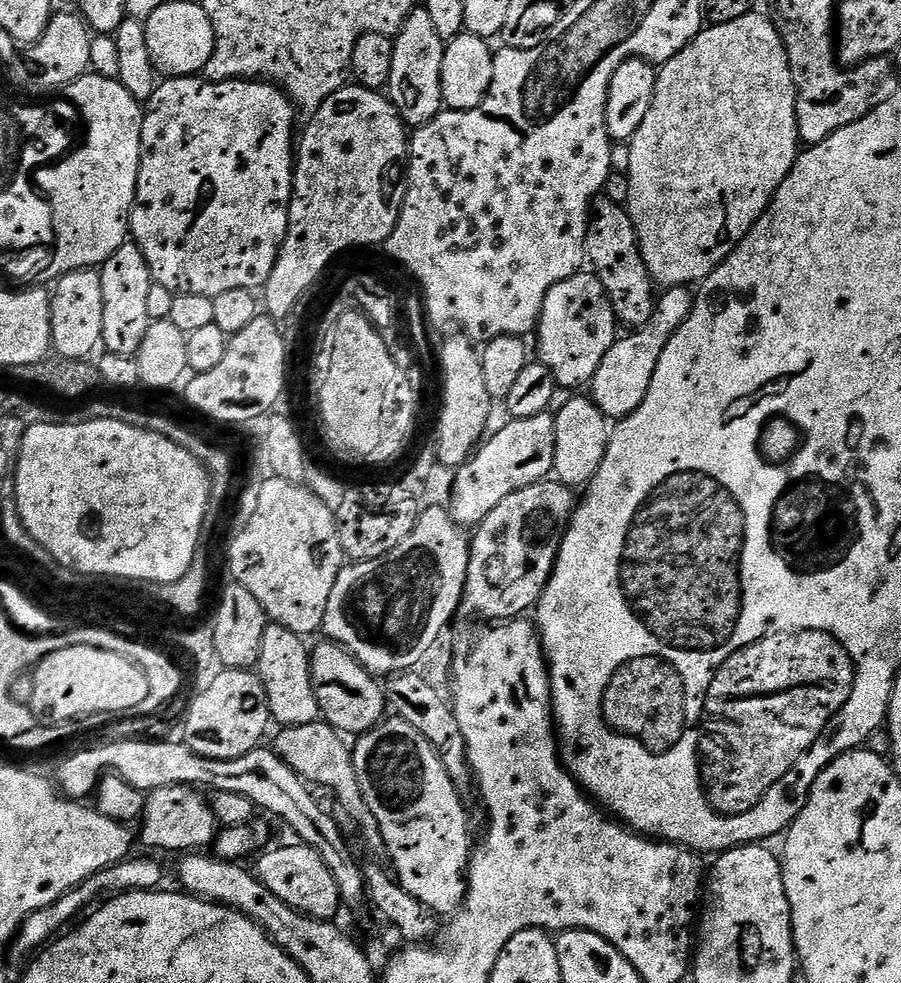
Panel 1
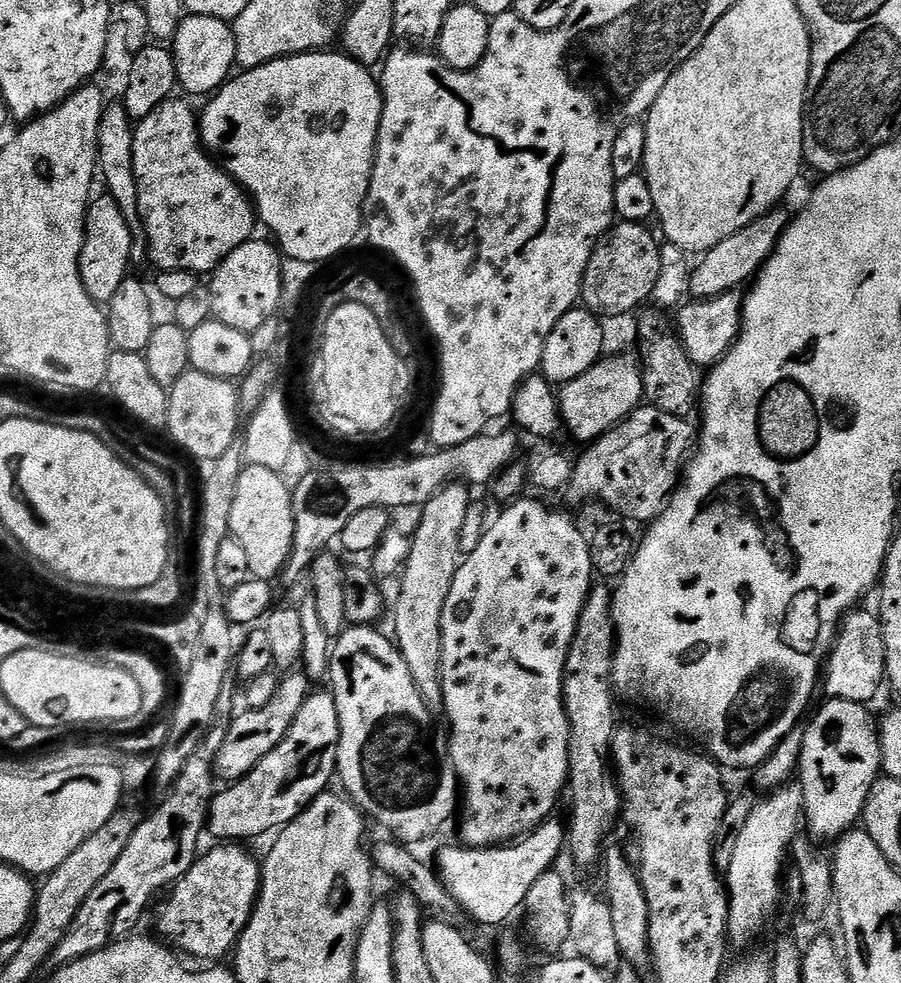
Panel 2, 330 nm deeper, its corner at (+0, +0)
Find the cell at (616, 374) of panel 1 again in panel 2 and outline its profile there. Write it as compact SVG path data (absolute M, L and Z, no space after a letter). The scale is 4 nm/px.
M773 210L750 222L742 230L738 230L730 238L718 242L709 252L699 257L700 265L691 269L688 277L688 292L698 300L712 300L715 296L724 296L727 292L737 291L741 286L747 285L755 277L767 260L780 236L790 223L789 213Z

